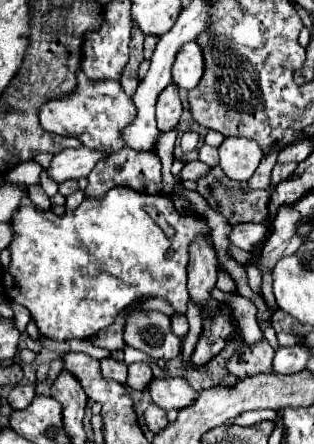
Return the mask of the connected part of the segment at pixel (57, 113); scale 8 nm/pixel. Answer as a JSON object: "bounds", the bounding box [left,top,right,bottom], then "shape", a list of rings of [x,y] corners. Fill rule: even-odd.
{"bounds":[39,69,135,153],"shape":[[[81,69],[77,71],[77,87],[73,93],[47,101],[39,109],[39,123],[45,131],[77,137],[87,147],[105,145],[111,153],[125,147],[121,139],[121,129],[135,119],[135,105],[125,95],[121,85],[115,81],[93,81]]]}

